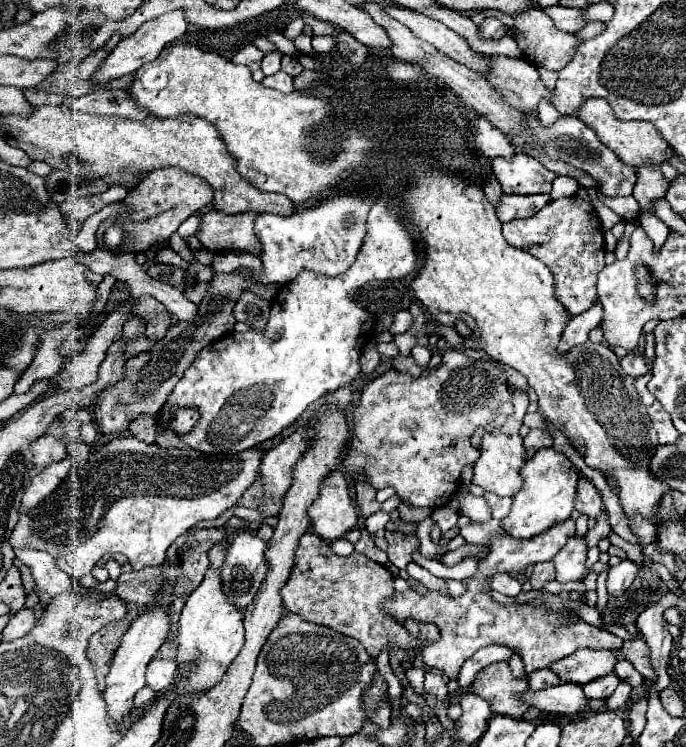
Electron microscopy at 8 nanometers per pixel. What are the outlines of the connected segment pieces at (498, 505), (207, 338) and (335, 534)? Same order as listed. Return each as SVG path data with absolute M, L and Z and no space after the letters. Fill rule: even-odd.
M485 493L485 499L491 505L491 513L493 513L495 519L503 519L511 511L511 503L513 503L511 497L497 497L497 495L491 495L491 493Z
M215 273L209 293L197 307L197 315L191 321L177 321L175 325L171 325L167 335L151 351L145 351L127 361L127 373L115 387L99 393L93 405L95 425L99 433L101 435L121 433L129 427L129 421L141 415L155 415L171 395L171 389L183 377L183 371L191 365L191 361L195 361L199 349L207 347L211 341L233 331L235 325L233 305L239 299L241 291L245 289L251 289L259 297L267 299L267 285L253 283L235 273Z
M333 471L309 509L313 529L319 537L335 541L345 537L359 523L357 507L349 495L349 481L343 471Z

